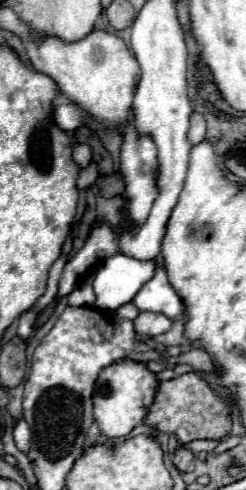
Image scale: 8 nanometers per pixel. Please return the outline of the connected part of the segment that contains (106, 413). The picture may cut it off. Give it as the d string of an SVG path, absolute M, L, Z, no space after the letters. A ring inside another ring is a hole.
M129 359L117 361L109 367L105 367L97 381L93 391L93 409L95 409L95 421L101 429L101 433L109 439L115 437L127 437L147 415L149 405L153 403L153 395L157 389L157 379L143 363L135 363Z

